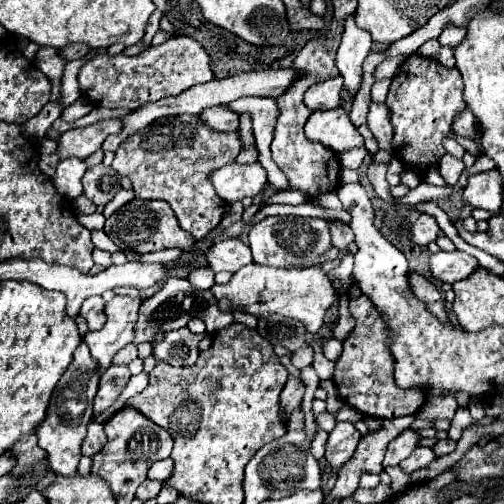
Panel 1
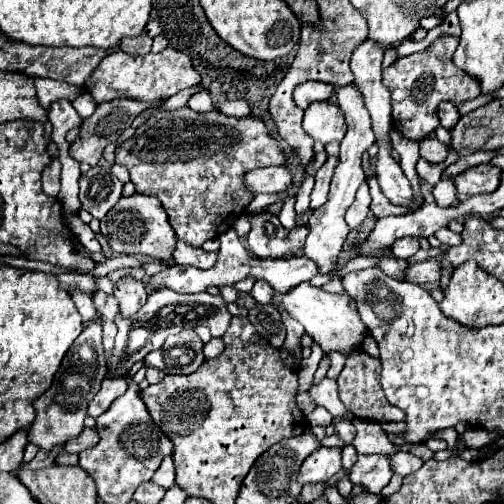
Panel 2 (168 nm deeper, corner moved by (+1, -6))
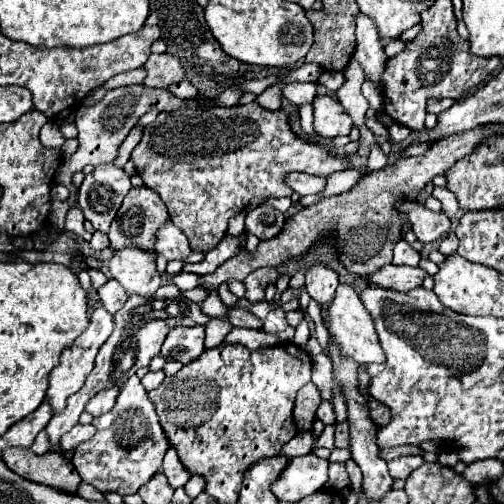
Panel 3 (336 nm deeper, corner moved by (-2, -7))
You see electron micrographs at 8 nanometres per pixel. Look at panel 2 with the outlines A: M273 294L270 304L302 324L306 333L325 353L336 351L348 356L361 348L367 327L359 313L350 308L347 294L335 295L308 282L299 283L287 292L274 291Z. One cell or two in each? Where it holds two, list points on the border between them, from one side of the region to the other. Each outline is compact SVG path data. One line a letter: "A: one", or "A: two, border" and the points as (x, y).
A: one

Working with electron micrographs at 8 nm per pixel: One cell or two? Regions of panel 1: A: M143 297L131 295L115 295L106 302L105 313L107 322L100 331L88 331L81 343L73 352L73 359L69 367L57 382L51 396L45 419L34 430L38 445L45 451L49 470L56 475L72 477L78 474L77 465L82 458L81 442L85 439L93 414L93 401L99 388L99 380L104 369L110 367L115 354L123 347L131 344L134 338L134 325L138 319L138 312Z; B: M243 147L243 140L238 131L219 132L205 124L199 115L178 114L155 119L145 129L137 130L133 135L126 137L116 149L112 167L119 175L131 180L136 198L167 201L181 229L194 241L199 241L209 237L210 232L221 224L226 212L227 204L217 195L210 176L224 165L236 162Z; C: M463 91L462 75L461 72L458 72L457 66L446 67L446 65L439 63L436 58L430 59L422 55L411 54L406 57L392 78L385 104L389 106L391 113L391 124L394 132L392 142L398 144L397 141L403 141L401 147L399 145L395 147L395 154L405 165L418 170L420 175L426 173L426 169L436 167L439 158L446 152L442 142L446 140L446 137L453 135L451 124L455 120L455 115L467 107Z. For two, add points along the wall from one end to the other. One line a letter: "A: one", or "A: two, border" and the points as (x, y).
A: two, border (83, 339), (90, 350), (92, 359), (103, 370)
B: one
C: one

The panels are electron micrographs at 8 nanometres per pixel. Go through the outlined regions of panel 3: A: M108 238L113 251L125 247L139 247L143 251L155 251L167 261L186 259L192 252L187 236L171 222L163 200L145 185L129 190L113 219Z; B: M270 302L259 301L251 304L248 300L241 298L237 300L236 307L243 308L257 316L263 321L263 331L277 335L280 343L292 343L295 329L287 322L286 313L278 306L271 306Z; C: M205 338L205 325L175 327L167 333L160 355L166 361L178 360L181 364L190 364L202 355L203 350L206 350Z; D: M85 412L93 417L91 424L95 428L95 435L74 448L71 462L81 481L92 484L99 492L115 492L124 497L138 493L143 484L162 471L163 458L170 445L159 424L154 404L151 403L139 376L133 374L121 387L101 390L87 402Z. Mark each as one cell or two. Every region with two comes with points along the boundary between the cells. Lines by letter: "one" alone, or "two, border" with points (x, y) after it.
A: two, border (169, 220), (154, 234), (153, 250)
B: one
C: one
D: two, border (120, 387), (110, 410), (93, 417)

